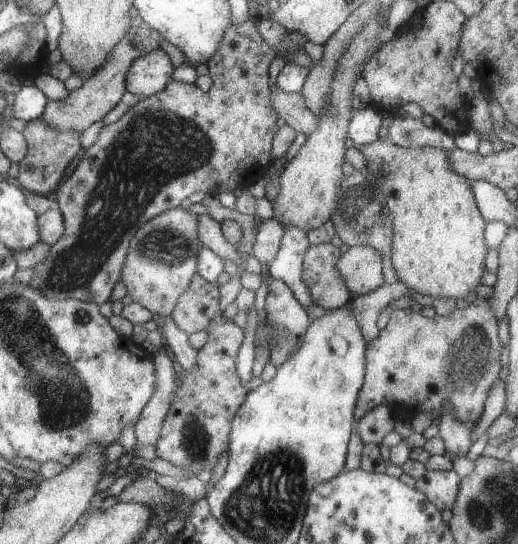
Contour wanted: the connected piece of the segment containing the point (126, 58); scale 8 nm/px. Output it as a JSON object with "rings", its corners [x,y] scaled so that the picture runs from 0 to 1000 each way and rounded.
{"rings":[[[282,42],[251,51],[243,68],[220,88],[201,118],[178,142],[133,175],[112,186],[93,186],[83,208],[75,213],[93,233],[118,244],[149,243],[158,246],[181,224],[197,221],[236,180],[241,164],[241,136],[247,132],[259,108],[301,92],[313,66],[305,57],[293,55]]]}

